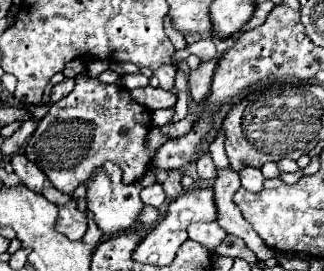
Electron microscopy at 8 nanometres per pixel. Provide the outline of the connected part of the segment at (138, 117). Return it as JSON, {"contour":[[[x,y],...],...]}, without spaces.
{"contour":[[[86,74],[76,76],[74,90],[54,102],[48,114],[38,122],[36,132],[26,144],[26,158],[34,162],[48,180],[66,194],[92,178],[92,172],[104,162],[116,162],[122,168],[126,184],[138,182],[158,150],[146,148],[146,136],[152,128],[152,112],[140,106],[116,84],[102,84]]]}

